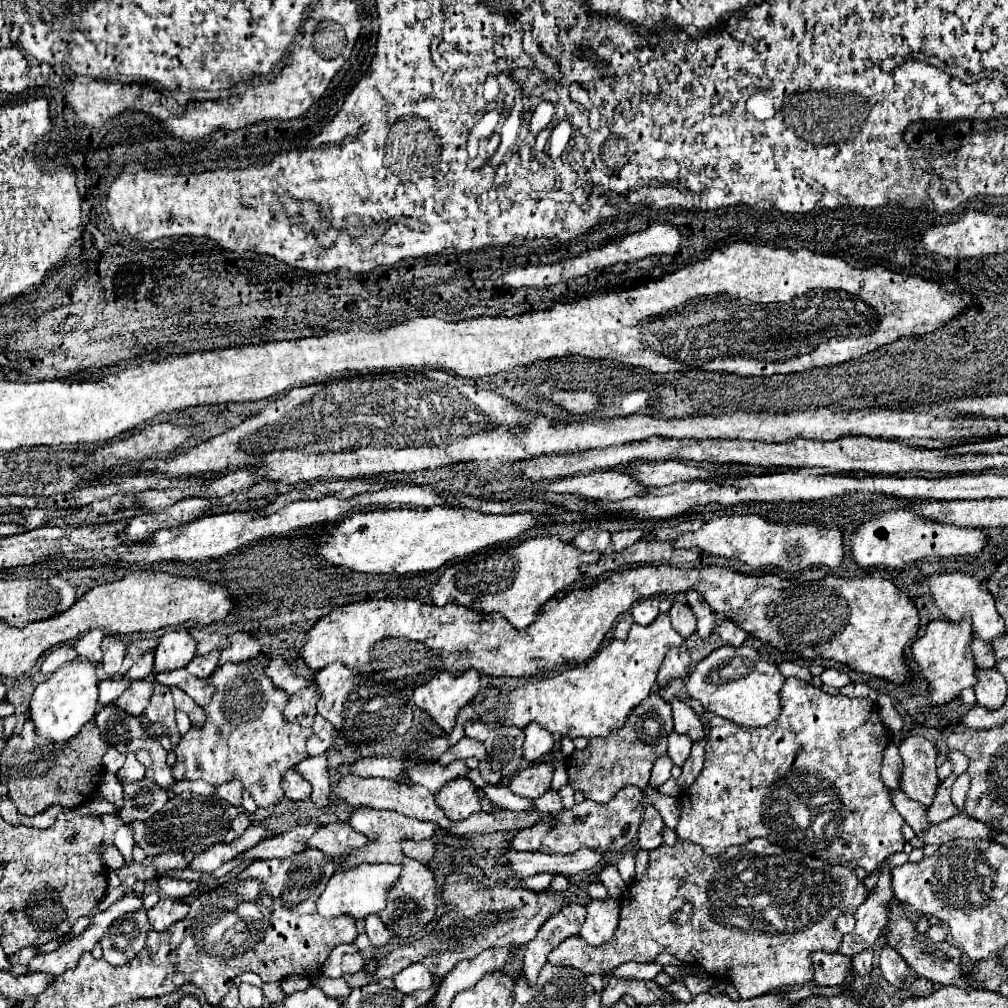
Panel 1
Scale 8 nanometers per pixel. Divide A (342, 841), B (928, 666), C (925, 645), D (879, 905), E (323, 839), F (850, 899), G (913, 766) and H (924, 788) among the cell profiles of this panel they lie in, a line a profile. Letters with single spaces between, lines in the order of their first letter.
A E
B C
D
F
G H

